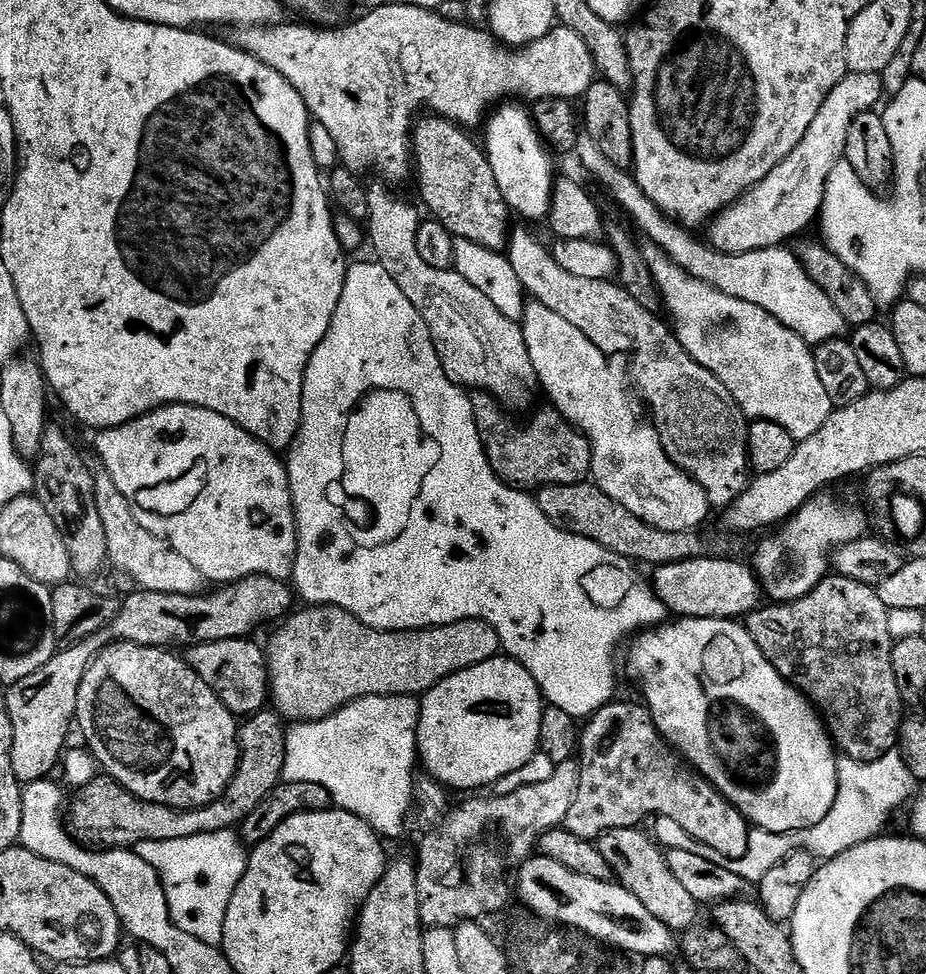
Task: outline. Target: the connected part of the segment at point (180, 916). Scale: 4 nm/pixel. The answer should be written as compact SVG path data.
M221 830L166 842L147 840L137 844L134 851L160 875L174 926L190 934L190 938L198 938L198 942L220 948L230 898L234 898L234 890L248 869L250 852L243 839L237 833L235 836Z

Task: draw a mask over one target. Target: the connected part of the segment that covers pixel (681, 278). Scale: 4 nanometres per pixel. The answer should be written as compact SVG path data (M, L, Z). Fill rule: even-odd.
M651 242L645 245L642 248L644 261L660 291L663 307L666 312L668 308L672 315L670 324L675 336L690 358L726 386L746 417L753 421L774 422L787 430L797 442L810 438L810 434L818 434L818 430L822 430L822 422L826 422L826 418L830 418L834 410L834 401L826 386L822 386L818 370L814 370L814 352L810 345L798 334L794 334L793 330L782 326L766 310L720 293L706 282L692 277L686 270L680 269L658 245Z

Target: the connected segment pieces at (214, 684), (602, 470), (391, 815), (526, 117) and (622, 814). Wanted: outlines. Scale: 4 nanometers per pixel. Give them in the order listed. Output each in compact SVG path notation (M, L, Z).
M241 638L239 640L219 640L209 644L197 643L189 647L186 659L192 668L218 694L218 698L225 706L232 711L232 715L237 718L247 718L263 709L270 700L270 689L268 687L268 657L263 647L259 648L255 644L255 639Z
M532 302L525 307L522 317L522 327L524 329L524 344L528 347L528 357L530 358L530 362L536 371L536 378L539 387L542 389L543 395L545 392L545 394L552 399L549 400L551 407L555 408L556 411L568 421L569 425L571 425L571 427L579 433L579 435L585 436L589 444L592 446L591 479L594 481L596 487L600 488L601 491L606 493L606 495L613 499L614 502L620 503L622 507L625 507L626 510L630 512L630 514L636 515L642 522L649 524L649 526L657 528L660 531L690 532L699 529L699 524L707 518L708 512L710 513L710 505L704 490L694 479L692 479L692 477L688 476L687 473L680 469L679 466L667 456L667 452L663 449L663 444L658 436L643 435L640 430L635 428L634 423L621 420L619 412L616 410L616 387L614 386L614 382L612 380L614 373L608 371L608 368L604 367L604 362L608 357L604 355L602 350L596 348L596 346L594 346L594 344L592 344L592 342L590 342L590 340L582 334L581 330L577 330L576 327L571 325L571 323L566 322L565 319L561 318L557 314L554 314L554 312L548 310L546 306L540 303Z
M367 696L361 700L355 700L344 708L328 716L324 720L310 720L296 722L286 732L286 754L284 755L283 779L289 784L317 784L332 795L332 803L335 807L343 808L344 811L362 818L381 837L400 836L404 832L404 823L408 820L408 811L414 808L414 779L416 768L418 772L418 749L416 747L416 731L420 725L420 700L416 696Z
M500 106L487 117L482 147L504 203L515 215L517 212L528 220L543 221L549 215L552 202L552 164L548 161L548 148L532 123L531 115L520 108L523 107Z
M613 702L602 710L587 717L586 723L579 733L578 763L580 777L574 806L570 806L570 814L566 814L562 828L575 838L599 841L608 833L619 828L634 828L643 825L643 820L665 816L674 818L678 825L686 830L697 843L705 843L716 850L720 858L728 862L742 860L750 852L750 825L740 811L718 791L709 780L704 779L695 768L682 759L679 752L661 736L651 712L643 703L619 704Z

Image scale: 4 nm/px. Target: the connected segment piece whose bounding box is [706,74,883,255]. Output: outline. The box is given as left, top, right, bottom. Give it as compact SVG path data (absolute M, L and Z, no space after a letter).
M845 75L844 79L838 82L838 86L834 86L834 90L830 90L828 97L822 101L822 110L818 110L814 122L810 122L810 130L806 130L806 134L802 134L802 142L798 142L798 146L794 146L792 153L782 162L778 162L778 166L774 166L774 170L770 170L770 174L766 174L766 178L762 178L754 187L748 189L735 204L730 204L715 213L713 220L716 221L708 228L707 243L716 251L726 255L744 255L748 251L783 245L791 236L806 231L811 224L814 224L820 213L820 207L824 204L824 191L830 174L837 171L839 164L836 163L839 160L841 163L845 159L844 147L850 122L854 122L854 118L858 118L858 114L875 109L876 103L880 98L882 99L882 95L879 75Z

